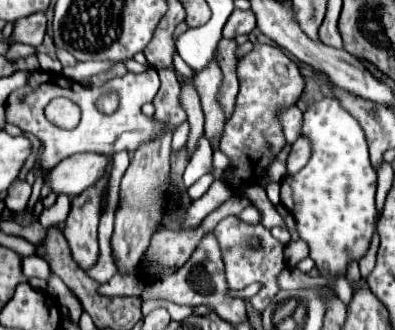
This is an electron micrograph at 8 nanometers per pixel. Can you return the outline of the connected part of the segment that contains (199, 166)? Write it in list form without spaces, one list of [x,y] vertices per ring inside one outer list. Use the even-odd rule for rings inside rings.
[[[203,133],[203,135],[199,137],[197,147],[195,147],[195,153],[191,155],[189,165],[187,165],[187,169],[185,169],[185,175],[183,175],[185,187],[191,187],[199,177],[203,177],[205,173],[213,171],[211,155],[213,155],[213,149],[211,149],[211,145],[209,145],[209,139],[207,139],[205,133]]]

